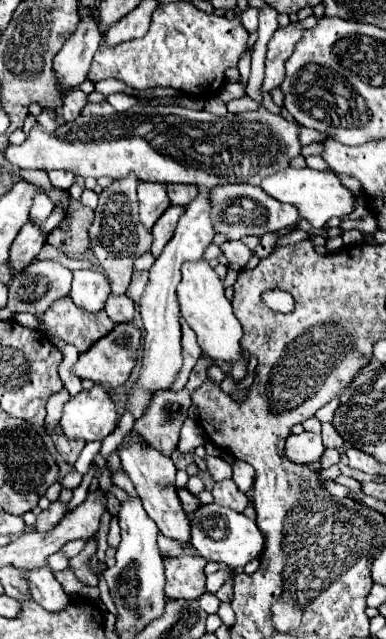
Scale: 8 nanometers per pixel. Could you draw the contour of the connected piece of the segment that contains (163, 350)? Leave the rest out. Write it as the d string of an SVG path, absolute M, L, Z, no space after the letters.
M210 190L200 192L184 210L184 214L178 220L174 238L166 244L160 258L150 268L150 282L146 286L146 292L140 300L140 314L146 330L144 340L144 358L142 358L142 370L138 382L130 390L130 410L134 418L140 418L150 404L150 398L158 390L166 390L172 386L180 366L180 304L178 304L178 284L180 284L180 264L184 260L200 260L204 250L212 244L214 238L214 226L210 220Z

